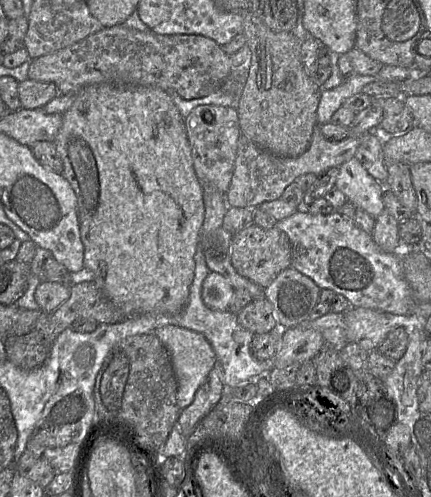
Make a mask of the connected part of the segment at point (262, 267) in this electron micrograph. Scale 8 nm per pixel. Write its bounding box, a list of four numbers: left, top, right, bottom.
[231,223,291,289]

